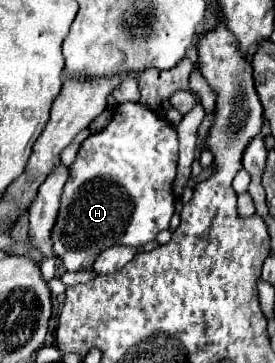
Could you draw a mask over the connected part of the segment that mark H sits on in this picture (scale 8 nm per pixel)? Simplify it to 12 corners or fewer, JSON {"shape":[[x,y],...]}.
{"shape":[[123,102],[83,140],[53,252],[67,270],[169,228],[177,132]]}

